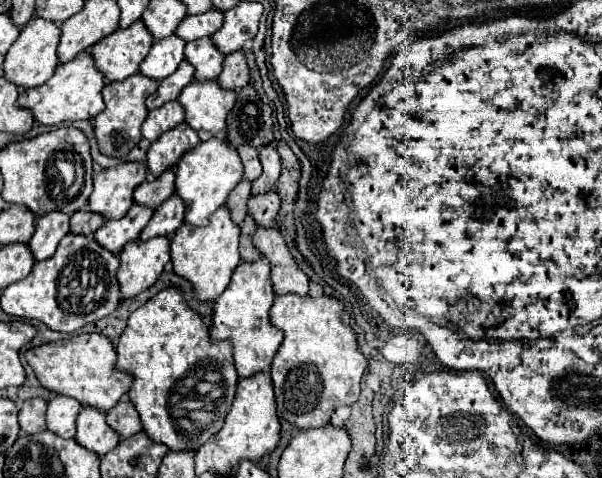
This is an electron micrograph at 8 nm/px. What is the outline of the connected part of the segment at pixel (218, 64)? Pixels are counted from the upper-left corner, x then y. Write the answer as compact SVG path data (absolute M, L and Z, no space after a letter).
M210 37L186 43L186 59L194 65L194 69L196 69L194 79L198 79L198 81L216 79L222 71L222 63L224 63L224 55L220 53L220 49L216 49L216 45L212 43Z

